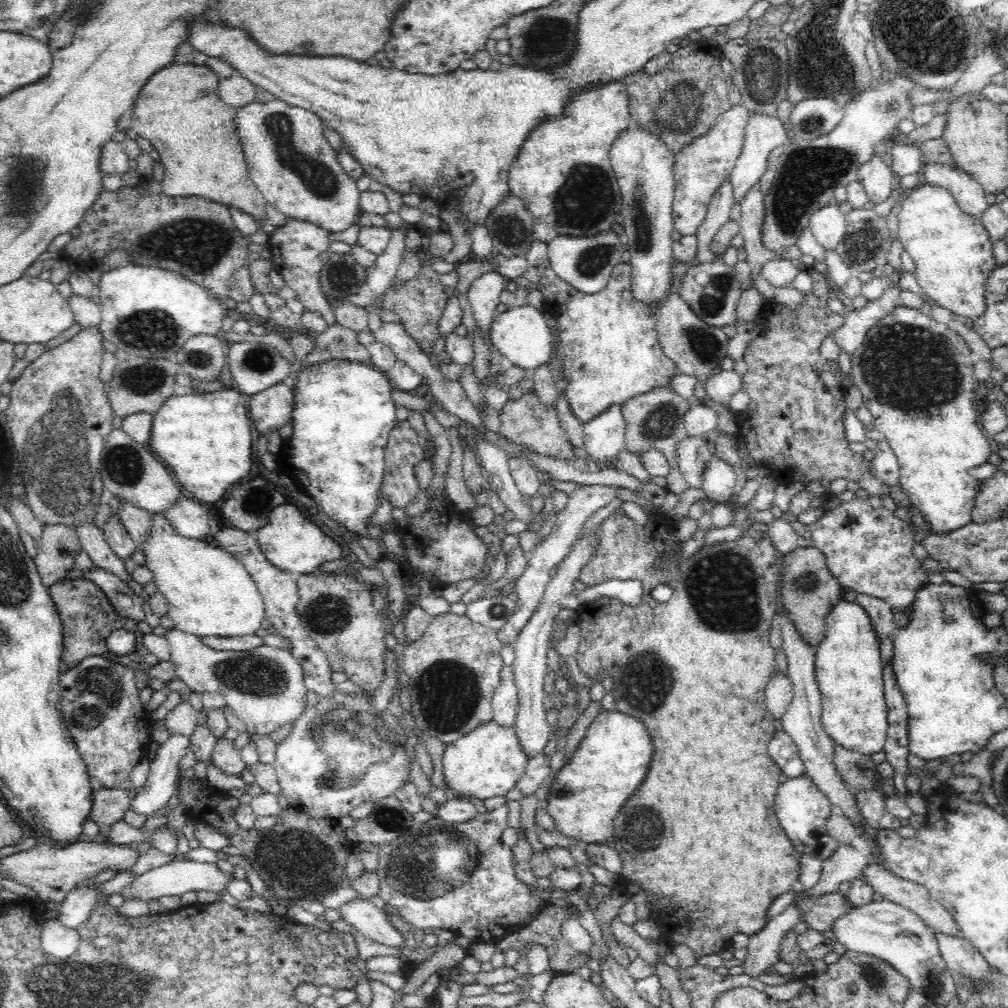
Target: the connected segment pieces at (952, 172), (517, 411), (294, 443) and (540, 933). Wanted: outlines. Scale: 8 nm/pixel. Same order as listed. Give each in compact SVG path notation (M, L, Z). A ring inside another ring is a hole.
M924 163L919 175L921 183L944 187L956 199L956 204L963 212L982 220L982 214L989 205L984 196L987 192L970 173L957 166Z
M532 389L523 394L520 399L508 399L499 410L499 418L501 420L499 433L514 444L522 444L542 456L558 460L576 459L576 454L572 449L574 446L562 428L556 409L554 407L546 409L546 405L540 402L538 395Z
M330 360L303 367L293 389L293 435L284 442L278 453L280 470L288 473L301 492L317 504L338 525L362 536L373 524L371 516L381 502L381 484L385 473L385 446L390 431L400 421L390 392L393 386L385 373L357 361Z
M548 904L542 908L525 927L521 926L519 930L507 935L497 946L502 950L514 948L514 950L519 951L525 948L528 952L532 944L540 944L540 946L544 946L548 952L550 972L567 973L577 971L580 966L586 965L587 958L584 957L582 953L578 953L578 951L570 947L566 939L562 937L562 933L560 933L562 922L564 922L568 914L569 911L566 908L559 907L555 904Z

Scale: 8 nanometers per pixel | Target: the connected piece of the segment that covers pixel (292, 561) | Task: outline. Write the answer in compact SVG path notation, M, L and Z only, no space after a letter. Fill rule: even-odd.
M291 501L274 507L268 522L256 531L256 541L269 562L276 569L295 577L312 574L316 568L330 560L342 559L342 545L325 534L318 525L307 520Z

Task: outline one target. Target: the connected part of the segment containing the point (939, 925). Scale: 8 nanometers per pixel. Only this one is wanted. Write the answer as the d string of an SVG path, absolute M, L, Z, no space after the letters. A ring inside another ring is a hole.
M873 863L866 866L860 877L866 884L869 884L878 895L882 894L884 898L916 913L932 931L936 933L942 932L946 935L961 936L961 930L958 928L954 917L938 900L932 898L932 895L924 886L892 874L892 872L884 869L880 863Z

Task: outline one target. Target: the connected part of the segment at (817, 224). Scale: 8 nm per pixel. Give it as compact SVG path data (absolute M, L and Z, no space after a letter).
M828 203L810 218L809 227L825 250L835 251L840 239L846 234L847 223L845 215L839 210L839 204Z

